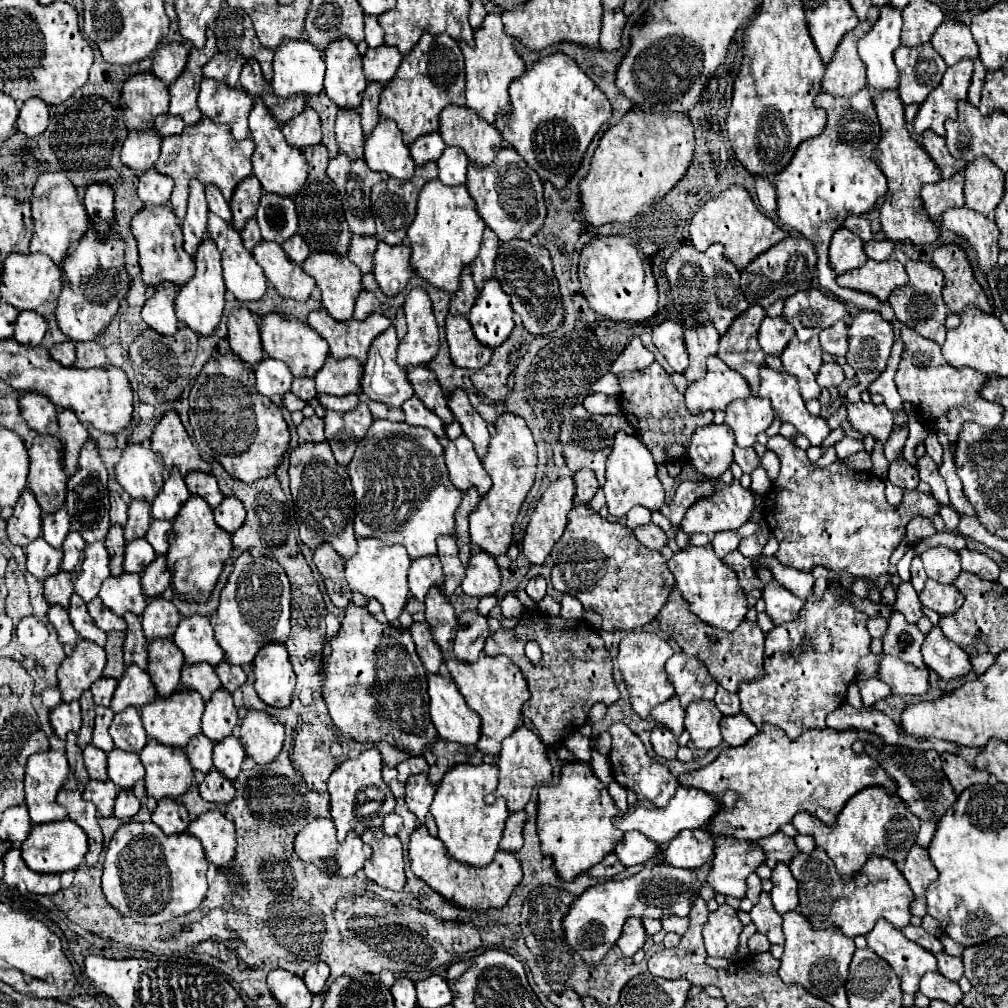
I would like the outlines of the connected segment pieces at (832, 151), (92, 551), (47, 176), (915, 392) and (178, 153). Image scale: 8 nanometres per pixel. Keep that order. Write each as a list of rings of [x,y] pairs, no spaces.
[[[862,88],[850,98],[838,98],[820,92],[814,104],[826,110],[826,126],[820,136],[808,138],[796,148],[786,168],[774,176],[774,188],[780,224],[798,230],[808,242],[814,244],[818,254],[816,272],[820,286],[862,310],[880,310],[882,302],[876,296],[838,286],[834,268],[828,260],[830,238],[842,226],[844,218],[848,214],[864,214],[874,208],[876,200],[884,196],[888,188],[886,176],[872,160],[872,150],[880,140],[880,124],[870,96],[872,94],[868,88]]]
[[[102,542],[88,544],[84,548],[84,560],[74,582],[74,592],[80,594],[84,602],[90,602],[92,598],[98,596],[100,584],[106,576],[110,576],[110,568],[108,568],[108,552],[104,544]]]
[[[42,172],[36,182],[32,204],[32,218],[34,218],[34,236],[30,242],[30,252],[42,252],[50,256],[56,264],[60,264],[66,256],[68,244],[84,236],[88,228],[88,214],[84,204],[80,202],[74,184],[68,180],[66,172]]]
[[[902,326],[900,336],[904,342],[904,352],[894,382],[898,386],[898,394],[902,396],[902,400],[912,402],[918,408],[920,416],[924,418],[924,424],[944,430],[950,442],[956,442],[962,424],[968,420],[986,428],[996,428],[1000,424],[1004,416],[1004,406],[978,398],[978,390],[986,380],[982,372],[974,368],[950,366],[942,356],[940,346],[934,344],[934,340],[922,338],[918,332],[914,332],[914,328]]]
[[[210,118],[192,124],[182,134],[166,136],[162,140],[162,154],[154,168],[174,178],[174,190],[170,202],[178,220],[182,222],[182,216],[186,212],[190,178],[198,178],[202,184],[216,184],[224,194],[224,198],[230,202],[236,184],[252,174],[252,162],[250,162],[252,152],[254,152],[254,142],[250,138],[234,140],[228,124],[216,124]]]

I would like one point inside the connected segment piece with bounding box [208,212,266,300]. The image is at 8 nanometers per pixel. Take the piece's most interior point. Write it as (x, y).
(243, 277)

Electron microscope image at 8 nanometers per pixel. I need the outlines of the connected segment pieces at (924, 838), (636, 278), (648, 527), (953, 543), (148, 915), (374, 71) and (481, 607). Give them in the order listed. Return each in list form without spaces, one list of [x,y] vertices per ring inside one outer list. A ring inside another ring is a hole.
[[[928,820],[928,822],[922,822],[922,824],[920,824],[920,832],[918,832],[918,838],[916,838],[916,842],[924,844],[924,848],[926,848],[926,846],[930,844],[932,836],[934,836],[934,830],[936,830],[936,822],[932,822],[932,820]]]
[[[596,236],[592,238],[580,254],[578,264],[580,292],[588,300],[588,306],[614,322],[646,320],[658,310],[658,290],[652,276],[650,260],[646,262],[638,250],[632,246],[628,236]]]
[[[652,522],[650,524],[644,524],[644,526],[638,526],[634,530],[634,536],[638,538],[640,544],[644,544],[650,550],[660,550],[666,544],[666,540],[668,540],[666,532],[660,526],[652,524]]]
[[[937,532],[935,535],[923,539],[916,547],[915,556],[921,556],[922,552],[932,546],[946,546],[950,549],[960,551],[966,548],[967,539],[952,532]]]
[[[154,822],[122,824],[106,852],[102,892],[124,916],[142,924],[162,924],[200,906],[206,896],[208,860],[200,840],[188,832],[168,836]]]
[[[382,44],[376,48],[368,48],[364,54],[366,80],[388,84],[394,78],[400,62],[402,62],[402,54],[394,46]]]
[[[484,596],[480,599],[479,604],[477,606],[477,610],[479,614],[482,614],[484,617],[488,617],[490,611],[493,607],[497,605],[497,596]]]

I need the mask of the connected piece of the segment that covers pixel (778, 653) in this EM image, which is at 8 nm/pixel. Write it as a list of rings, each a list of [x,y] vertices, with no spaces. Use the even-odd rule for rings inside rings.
[[[826,588],[824,596],[818,598],[814,592],[808,596],[802,612],[796,620],[784,622],[766,634],[766,650],[764,650],[764,674],[758,680],[742,682],[738,688],[738,696],[742,702],[742,712],[758,726],[774,724],[786,732],[790,740],[796,740],[800,734],[812,728],[826,728],[826,716],[846,702],[848,686],[856,678],[856,666],[860,658],[870,654],[872,636],[866,628],[868,616],[858,612],[848,600],[838,598],[830,588]]]

